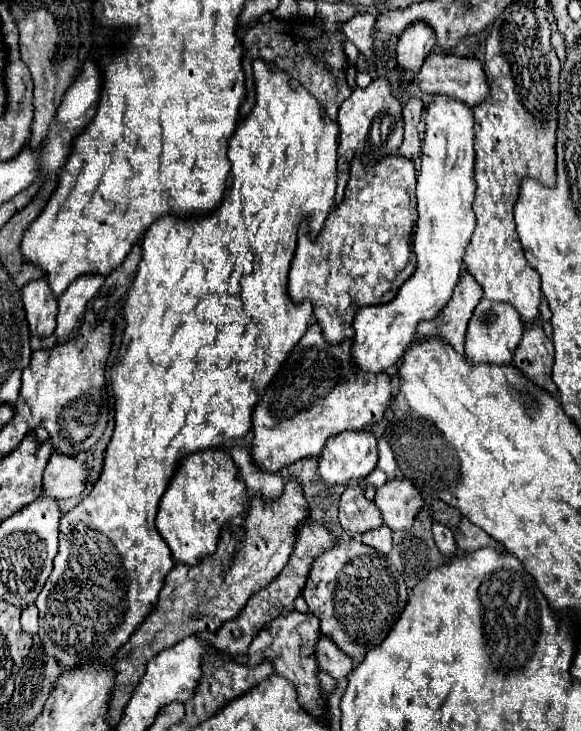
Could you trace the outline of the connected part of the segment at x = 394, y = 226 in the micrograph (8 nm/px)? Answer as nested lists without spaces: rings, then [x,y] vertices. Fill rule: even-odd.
[[[391,155],[373,167],[363,167],[357,159],[351,163],[351,177],[345,187],[345,199],[337,205],[315,241],[309,239],[305,223],[299,227],[297,251],[289,271],[289,297],[293,303],[311,301],[313,315],[321,326],[328,343],[339,344],[346,338],[353,338],[353,320],[359,307],[383,303],[387,297],[397,295],[399,287],[413,275],[415,257],[411,251],[411,237],[417,221],[417,197],[415,197],[415,167],[411,159]]]

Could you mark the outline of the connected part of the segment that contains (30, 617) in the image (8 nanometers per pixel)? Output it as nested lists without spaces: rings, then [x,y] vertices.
[[[29,605],[23,615],[21,615],[21,629],[25,629],[25,633],[29,633],[29,637],[37,635],[37,607]]]

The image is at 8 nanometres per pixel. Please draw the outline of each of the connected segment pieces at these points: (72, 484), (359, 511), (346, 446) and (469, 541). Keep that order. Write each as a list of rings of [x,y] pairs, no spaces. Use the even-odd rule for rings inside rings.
[[[53,455],[43,473],[42,494],[56,499],[78,496],[85,487],[85,465],[67,455]]]
[[[349,485],[339,501],[339,523],[353,535],[367,533],[383,525],[381,513],[373,501],[367,501],[361,487]]]
[[[345,431],[329,437],[319,459],[319,477],[329,485],[363,479],[377,467],[377,439],[369,431]]]
[[[461,519],[459,533],[455,533],[455,541],[457,541],[457,547],[459,547],[461,555],[467,555],[467,553],[471,553],[471,549],[481,549],[481,547],[493,547],[499,553],[505,551],[505,547],[501,543],[497,543],[481,527],[473,525],[467,519]]]

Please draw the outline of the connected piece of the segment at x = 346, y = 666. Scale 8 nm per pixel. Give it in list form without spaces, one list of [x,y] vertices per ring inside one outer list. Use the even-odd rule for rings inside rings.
[[[321,637],[319,645],[317,645],[317,663],[335,681],[347,677],[351,673],[351,669],[353,669],[351,659],[345,657],[341,653],[341,649],[337,649],[337,645],[333,641],[329,641],[327,637]]]

